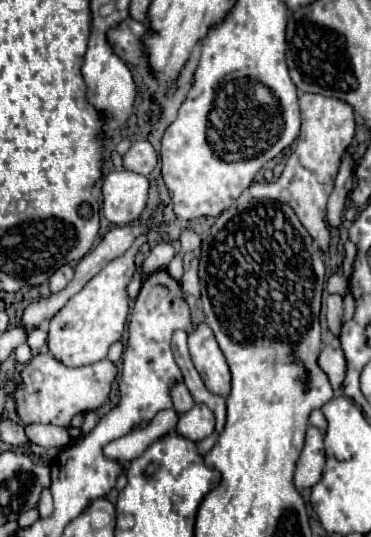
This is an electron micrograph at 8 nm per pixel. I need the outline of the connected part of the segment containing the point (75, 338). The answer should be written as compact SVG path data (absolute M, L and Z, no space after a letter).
M142 234L135 244L119 258L109 262L95 278L91 278L81 292L69 298L69 302L51 318L47 346L49 352L63 362L65 366L85 366L95 364L107 358L107 350L113 342L121 340L129 316L129 294L127 284L135 274L135 254L147 242L147 235Z

